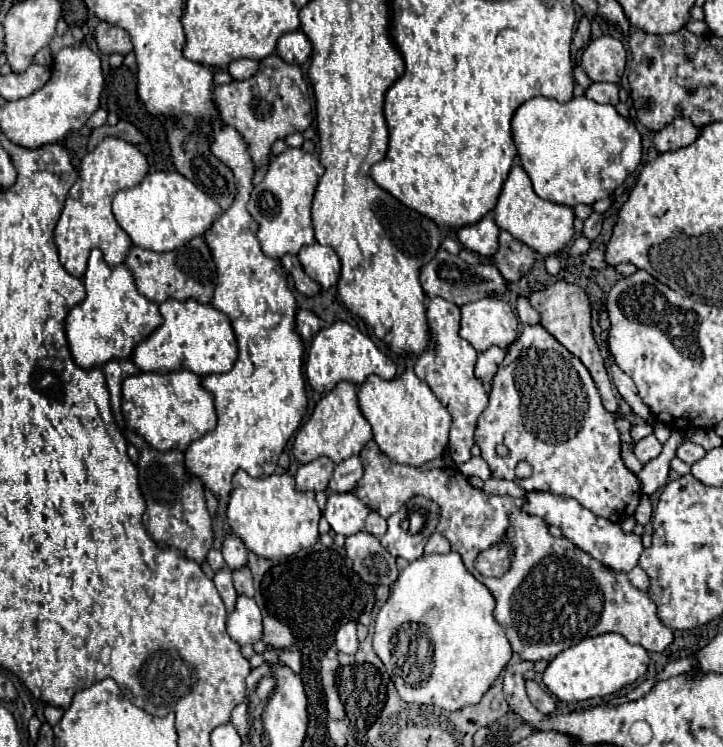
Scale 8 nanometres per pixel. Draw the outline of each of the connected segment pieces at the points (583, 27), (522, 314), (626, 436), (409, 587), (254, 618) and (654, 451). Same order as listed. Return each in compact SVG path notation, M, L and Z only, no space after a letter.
M582 16L578 20L578 28L576 28L576 34L574 34L574 48L582 50L588 40L590 40L590 18Z
M520 296L516 310L518 310L518 318L520 318L522 324L538 324L540 322L540 314L530 306L528 298Z
M618 416L618 418L616 418L616 428L620 430L622 442L632 442L632 438L630 438L630 428L632 428L632 424L630 424L630 420L628 420L626 416Z
M456 552L420 556L400 572L398 580L392 584L390 598L380 608L374 622L374 652L384 662L404 702L432 704L444 710L458 710L462 706L480 702L512 658L510 642L506 640L502 626L492 616L494 606L496 600L490 590L466 570Z
M238 596L234 612L228 616L228 634L240 646L262 638L262 612L252 598Z
M650 434L650 436L642 438L640 442L636 442L634 454L636 454L636 458L638 458L642 464L646 464L648 460L656 458L656 456L660 454L660 450L662 450L662 444L656 440L654 434Z

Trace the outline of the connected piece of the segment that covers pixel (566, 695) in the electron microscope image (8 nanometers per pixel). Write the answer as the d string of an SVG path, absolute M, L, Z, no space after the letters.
M602 634L586 638L580 644L560 652L544 672L546 688L562 702L584 702L590 698L610 696L646 674L650 664L648 652L640 644L628 644L620 634Z

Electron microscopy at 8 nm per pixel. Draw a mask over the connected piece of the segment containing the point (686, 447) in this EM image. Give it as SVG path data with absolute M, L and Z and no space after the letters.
M684 442L680 448L678 448L678 452L676 452L676 456L680 458L680 460L684 460L686 464L694 464L694 462L698 462L700 458L704 458L704 454L706 454L706 450L700 446L700 444L694 444L694 442Z

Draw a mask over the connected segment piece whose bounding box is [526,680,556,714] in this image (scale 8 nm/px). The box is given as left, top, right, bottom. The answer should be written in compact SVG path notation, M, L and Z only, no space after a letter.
M526 680L526 694L528 694L528 698L530 698L530 702L542 712L542 714L552 714L554 712L554 700L552 700L552 696L546 692L546 690L542 690L534 680Z

